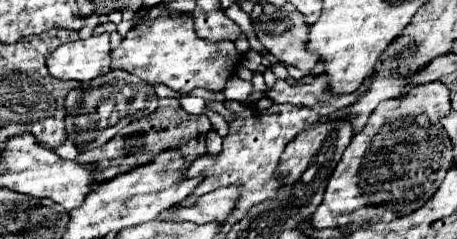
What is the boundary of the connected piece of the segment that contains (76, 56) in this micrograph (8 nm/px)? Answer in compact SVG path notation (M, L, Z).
M96 34L86 40L58 46L46 60L48 70L58 80L88 82L110 72L110 34Z

